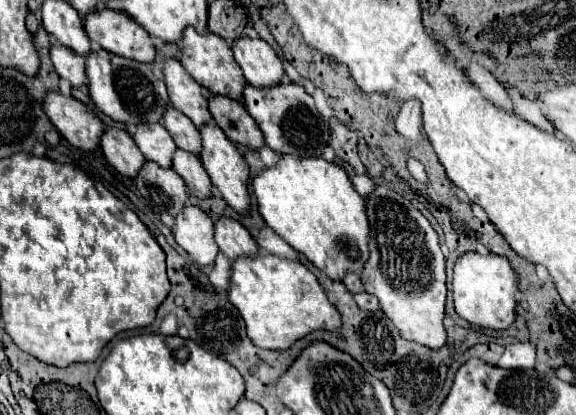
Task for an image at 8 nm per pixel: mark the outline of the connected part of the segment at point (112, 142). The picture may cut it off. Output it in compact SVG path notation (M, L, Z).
M106 128L100 140L100 148L110 166L114 166L120 174L134 178L146 158L134 144L132 136L122 128Z

